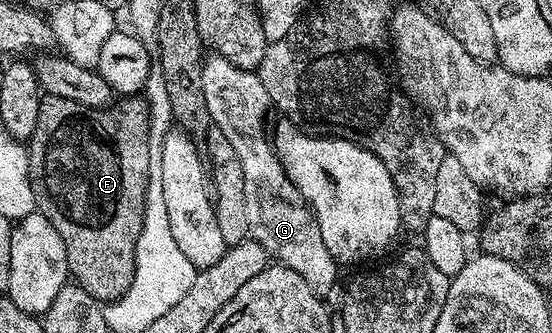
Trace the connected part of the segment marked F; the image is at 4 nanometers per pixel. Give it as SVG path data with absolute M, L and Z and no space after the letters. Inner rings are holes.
M42 96L39 107L39 123L35 123L35 131L29 137L27 148L29 151L29 182L31 191L37 200L36 208L49 220L51 227L59 231L59 239L63 239L63 247L67 247L67 263L69 264L69 276L76 284L83 287L95 298L96 301L108 303L117 301L125 294L127 287L131 285L133 272L135 271L135 255L137 254L137 240L143 227L145 218L145 192L149 186L149 109L141 99L125 99L118 109L106 107L104 109L88 109L86 105L63 99L62 97Z

